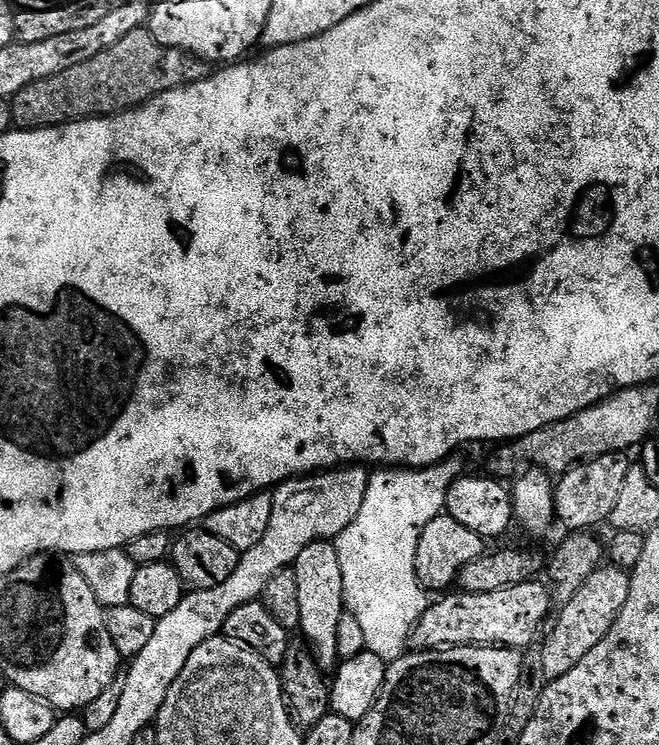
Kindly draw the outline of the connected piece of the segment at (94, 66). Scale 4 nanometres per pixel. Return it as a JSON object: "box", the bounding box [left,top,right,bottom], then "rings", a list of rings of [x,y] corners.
{"box":[10,27,209,129],"rings":[[[143,27],[133,32],[121,35],[114,46],[103,49],[100,54],[82,62],[80,66],[73,66],[62,74],[44,78],[26,86],[10,100],[12,105],[12,120],[17,129],[29,128],[57,128],[60,124],[69,124],[75,120],[90,120],[93,116],[115,116],[117,112],[127,112],[133,108],[152,100],[158,94],[168,92],[185,84],[192,84],[195,80],[203,80],[209,75],[209,65],[203,60],[189,58],[178,49],[170,49],[159,45],[152,33]]]}

